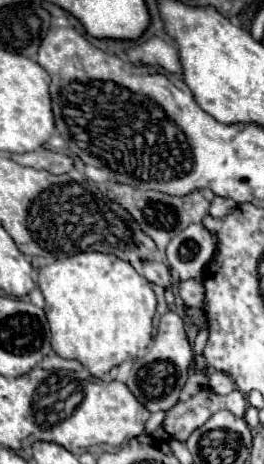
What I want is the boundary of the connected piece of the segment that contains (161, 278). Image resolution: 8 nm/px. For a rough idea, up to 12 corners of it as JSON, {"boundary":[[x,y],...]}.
{"boundary":[[143,259],[141,273],[165,289],[171,287],[169,267]]}

